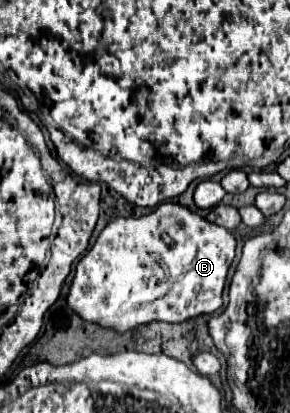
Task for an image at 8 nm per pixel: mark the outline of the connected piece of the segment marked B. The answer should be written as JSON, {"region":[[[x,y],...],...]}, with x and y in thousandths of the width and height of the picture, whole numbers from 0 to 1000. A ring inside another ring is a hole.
{"region":[[[569,489],[569,494],[555,494],[541,508],[528,508],[507,523],[486,523],[486,528],[397,528],[390,538],[376,538],[355,552],[355,562],[341,567],[341,576],[321,591],[321,600],[266,634],[259,673],[252,673],[252,683],[238,692],[238,712],[231,712],[231,741],[279,775],[321,780],[321,785],[334,785],[348,794],[369,794],[369,799],[390,799],[403,809],[424,809],[424,804],[479,794],[479,789],[507,789],[521,780],[610,785],[610,780],[638,780],[652,770],[693,765],[693,760],[734,760],[741,751],[755,751],[769,741],[769,722],[762,717],[769,717],[769,697],[776,697],[776,678],[783,678],[783,659],[790,659],[797,634],[803,634],[803,620],[810,620],[810,576],[803,576],[803,567],[783,552],[728,542],[721,533],[707,533],[686,518],[659,513],[645,499],[624,499],[624,494],[603,494],[603,489]]]}

